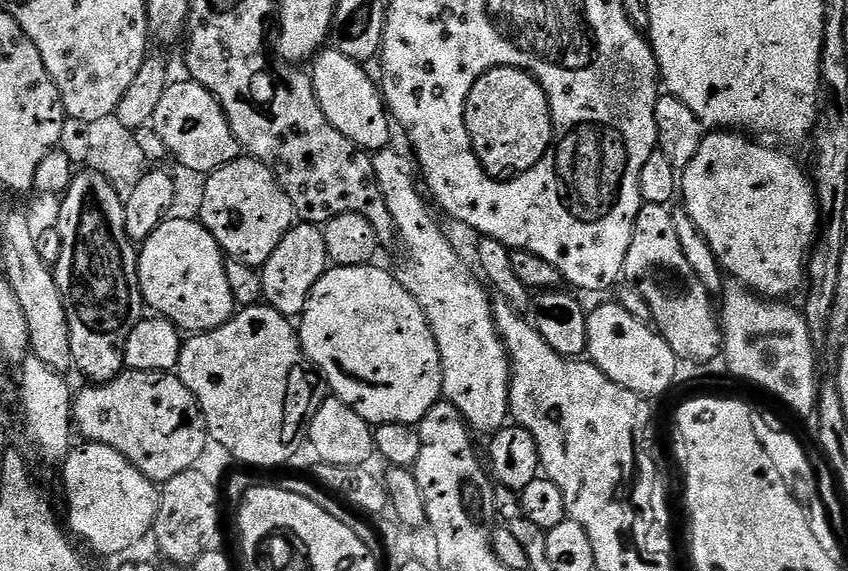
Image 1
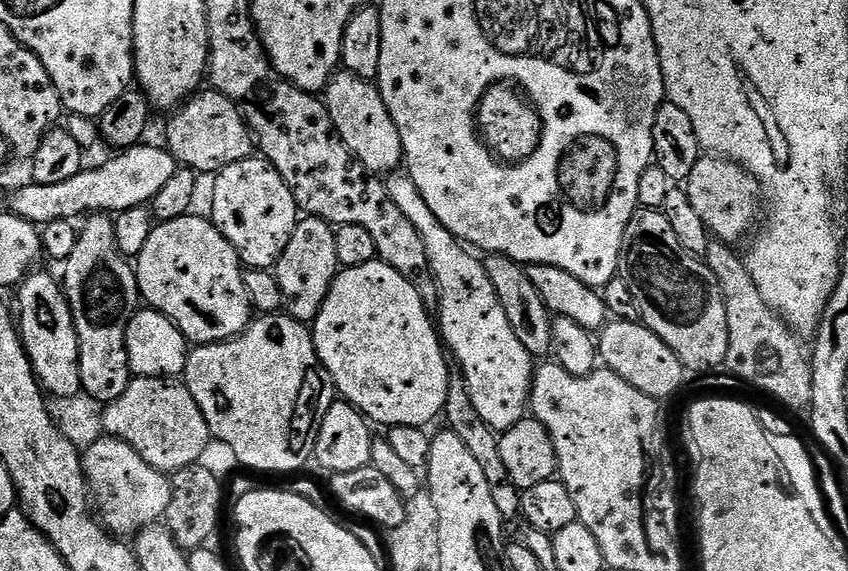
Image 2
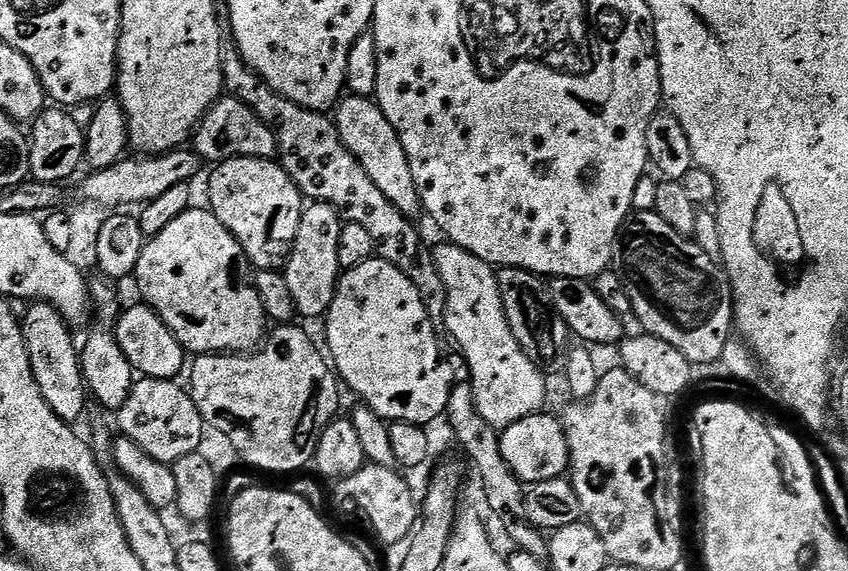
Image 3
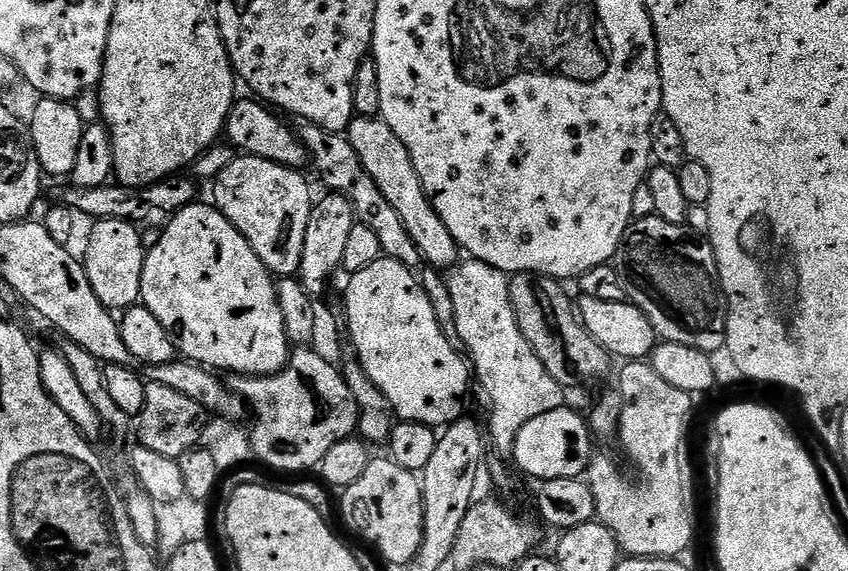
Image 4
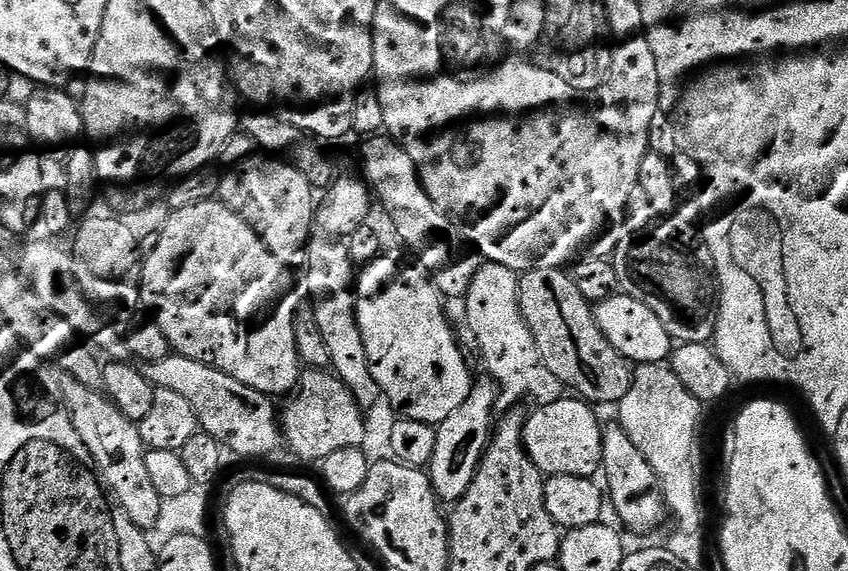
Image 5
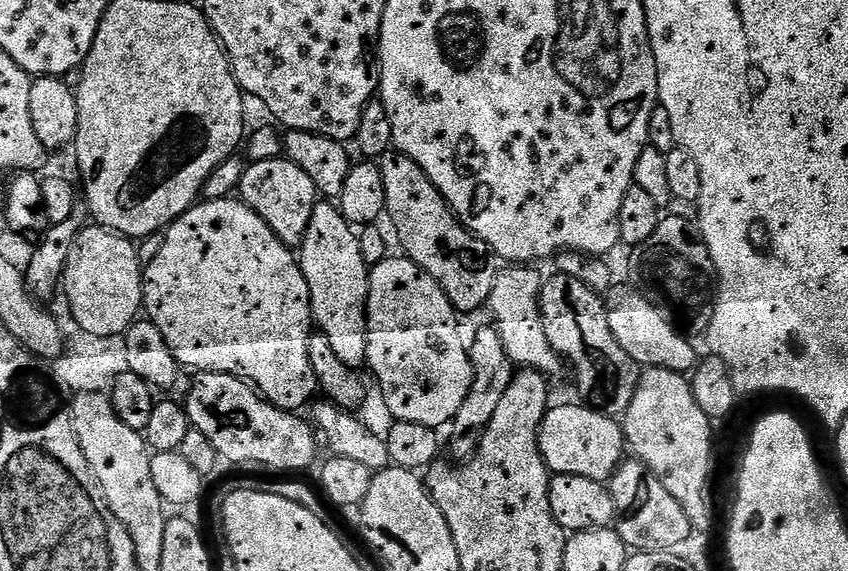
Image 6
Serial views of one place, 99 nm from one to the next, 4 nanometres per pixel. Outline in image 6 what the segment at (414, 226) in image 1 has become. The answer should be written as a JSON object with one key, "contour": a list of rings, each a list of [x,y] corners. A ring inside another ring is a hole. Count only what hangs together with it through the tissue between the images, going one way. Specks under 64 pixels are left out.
{"contour":[[[504,266],[501,272],[497,271],[486,308],[487,311],[492,311],[491,323],[498,330],[502,338],[502,346],[513,365],[524,370],[540,372],[553,389],[564,388],[570,384],[569,377],[566,375],[566,364],[550,346],[550,338],[546,338],[546,326],[542,322],[540,313],[542,276],[532,268],[535,267]]]}

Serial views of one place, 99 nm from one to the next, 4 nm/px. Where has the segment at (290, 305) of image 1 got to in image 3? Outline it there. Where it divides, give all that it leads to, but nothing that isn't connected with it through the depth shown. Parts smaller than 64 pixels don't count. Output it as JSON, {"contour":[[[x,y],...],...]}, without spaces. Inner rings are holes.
{"contour":[[[309,203],[298,222],[298,234],[284,273],[294,295],[297,313],[303,318],[325,317],[333,304],[342,269],[338,262],[338,234],[342,227],[339,214],[329,204]]]}

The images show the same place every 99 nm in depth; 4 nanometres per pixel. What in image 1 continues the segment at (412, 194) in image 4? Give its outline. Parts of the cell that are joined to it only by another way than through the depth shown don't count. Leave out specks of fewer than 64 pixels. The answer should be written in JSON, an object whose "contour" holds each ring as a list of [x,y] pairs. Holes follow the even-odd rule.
{"contour":[[[335,46],[325,47],[317,52],[310,64],[318,106],[322,106],[322,114],[330,118],[330,126],[334,126],[334,130],[339,130],[341,134],[346,134],[346,138],[350,138],[360,148],[375,154],[393,143],[394,121],[377,81],[375,84],[368,77],[368,71],[365,65],[354,62],[354,58],[346,58],[346,54],[339,52]]]}

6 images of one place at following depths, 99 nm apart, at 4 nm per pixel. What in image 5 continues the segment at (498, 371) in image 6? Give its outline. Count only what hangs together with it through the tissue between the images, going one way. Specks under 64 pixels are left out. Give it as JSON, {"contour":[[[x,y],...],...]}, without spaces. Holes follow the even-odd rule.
{"contour":[[[491,378],[483,379],[477,379],[473,383],[466,402],[462,402],[456,413],[436,428],[434,458],[426,471],[436,492],[436,499],[448,506],[455,505],[456,501],[464,497],[470,482],[474,482],[474,474],[478,470],[484,449],[490,443],[494,426],[492,411],[498,408],[498,389]]]}

